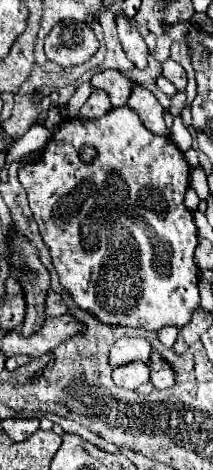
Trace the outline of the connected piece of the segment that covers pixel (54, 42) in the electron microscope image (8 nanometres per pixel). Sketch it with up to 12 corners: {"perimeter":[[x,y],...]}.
{"perimeter":[[60,21],[44,51],[60,67],[86,63],[98,39],[86,23]]}

